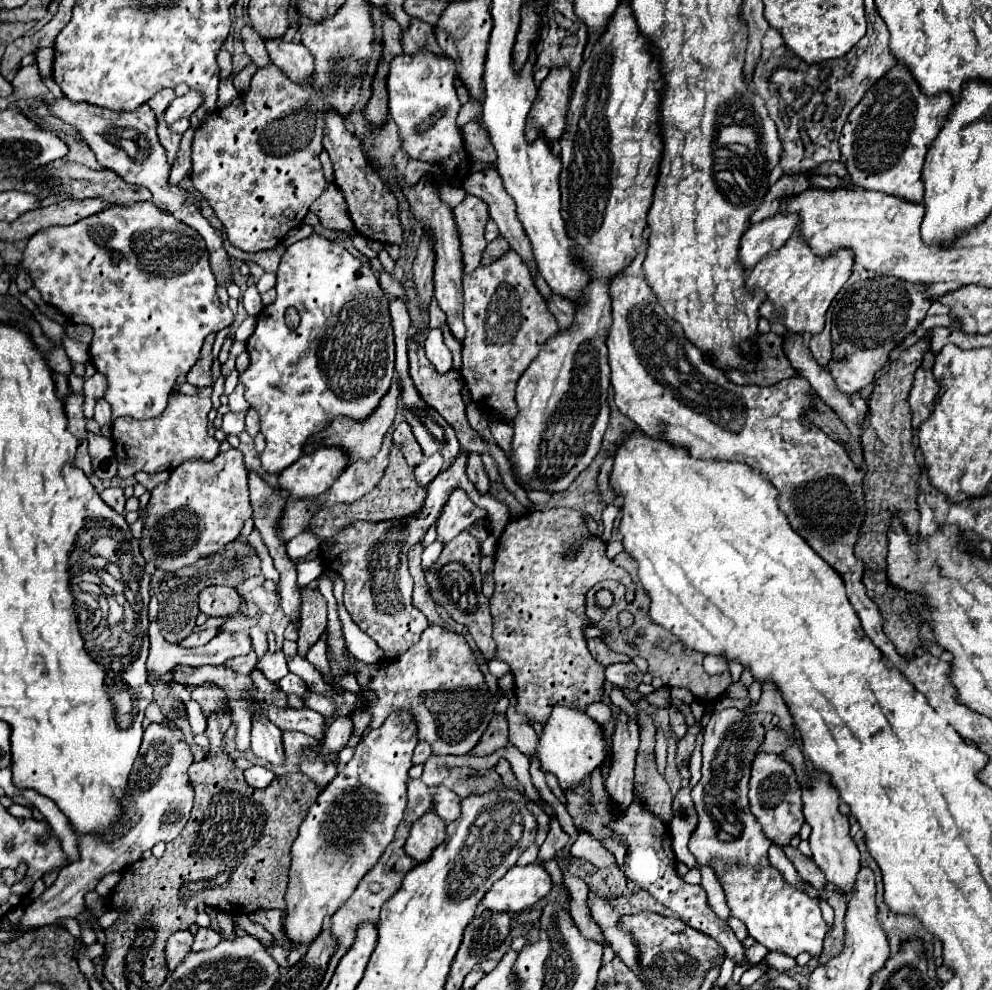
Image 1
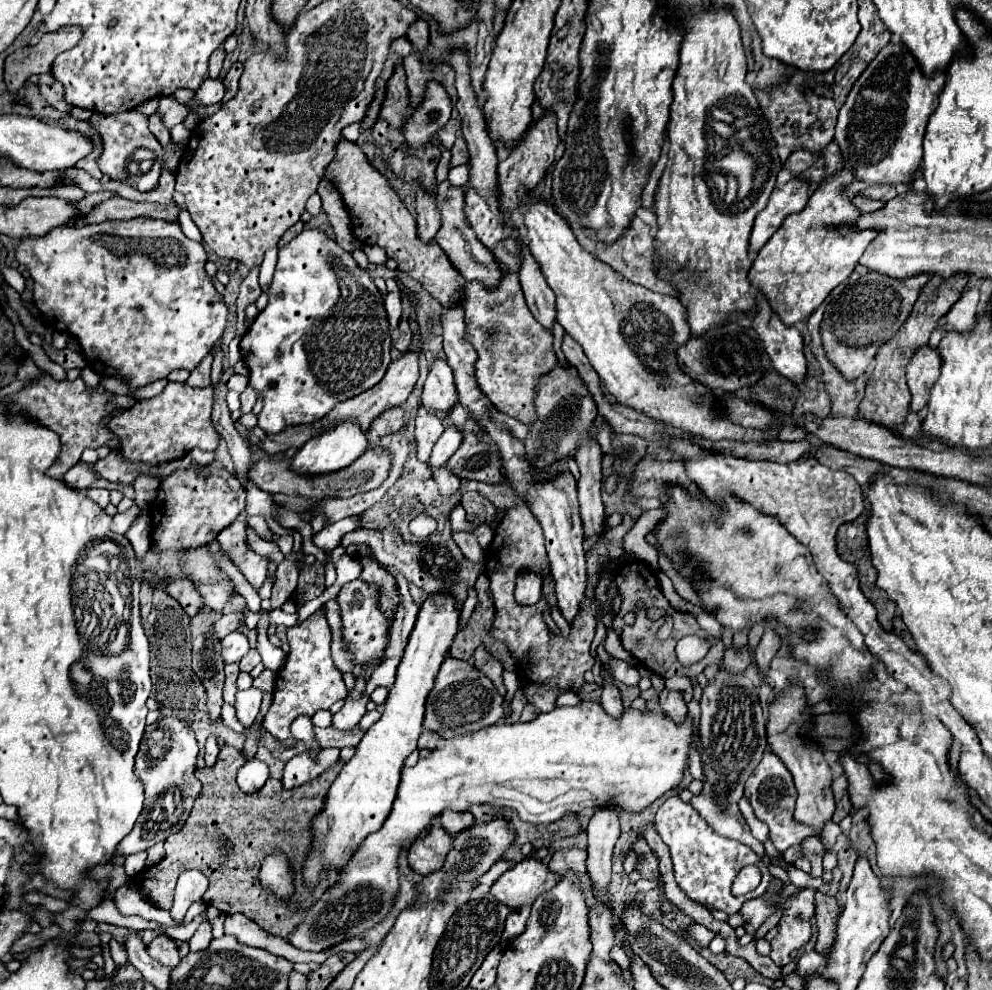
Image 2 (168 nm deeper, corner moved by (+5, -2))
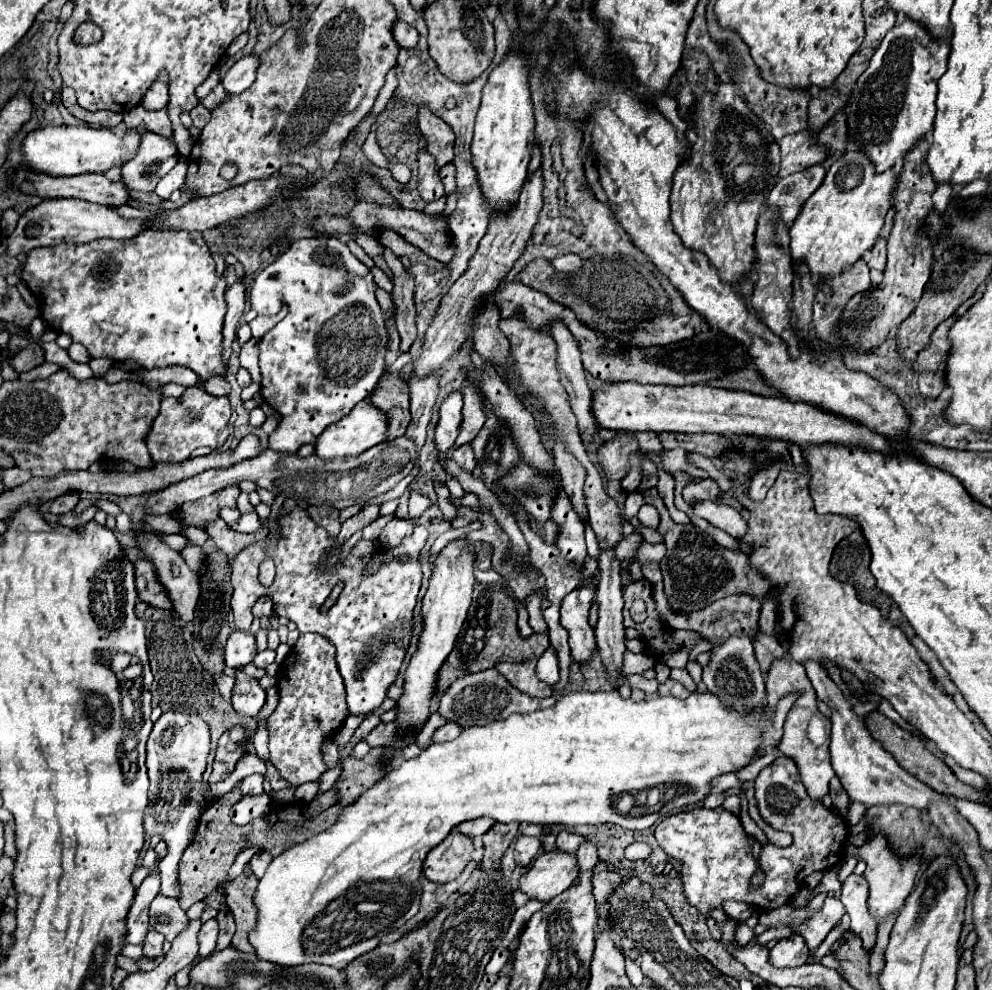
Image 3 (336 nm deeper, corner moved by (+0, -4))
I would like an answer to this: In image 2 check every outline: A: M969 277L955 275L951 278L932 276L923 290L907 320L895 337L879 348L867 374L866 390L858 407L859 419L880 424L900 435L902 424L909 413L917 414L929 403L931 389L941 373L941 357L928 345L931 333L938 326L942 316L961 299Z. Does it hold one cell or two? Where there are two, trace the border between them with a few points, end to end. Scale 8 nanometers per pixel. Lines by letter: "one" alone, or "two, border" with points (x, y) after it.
A: two, border (928, 345), (921, 347), (905, 367), (905, 379), (911, 397), (910, 412)

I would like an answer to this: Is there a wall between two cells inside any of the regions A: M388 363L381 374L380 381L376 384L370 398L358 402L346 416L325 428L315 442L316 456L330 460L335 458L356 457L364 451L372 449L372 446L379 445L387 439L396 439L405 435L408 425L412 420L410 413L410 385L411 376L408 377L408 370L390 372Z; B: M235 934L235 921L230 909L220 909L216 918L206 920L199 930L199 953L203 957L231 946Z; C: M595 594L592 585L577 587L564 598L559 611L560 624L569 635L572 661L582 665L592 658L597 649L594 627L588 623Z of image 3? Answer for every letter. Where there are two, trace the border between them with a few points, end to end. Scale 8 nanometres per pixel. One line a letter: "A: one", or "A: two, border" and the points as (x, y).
A: two, border (371, 404), (379, 407), (387, 416), (386, 433), (388, 438)
B: two, border (216, 918), (218, 934), (213, 952)
C: one

